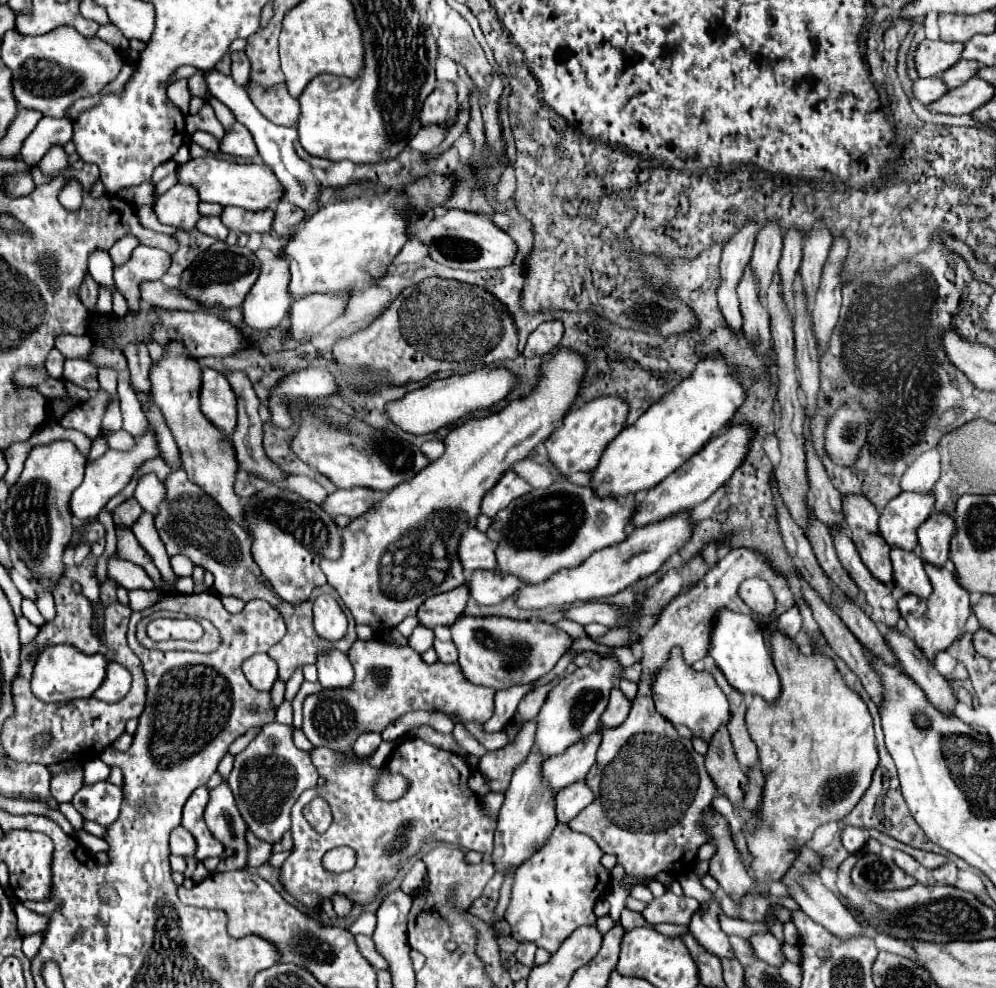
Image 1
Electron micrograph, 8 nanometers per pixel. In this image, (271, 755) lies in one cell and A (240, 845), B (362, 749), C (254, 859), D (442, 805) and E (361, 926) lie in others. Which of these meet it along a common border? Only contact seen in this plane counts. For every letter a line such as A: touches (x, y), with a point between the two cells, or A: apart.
A: touches (236, 804)
B: apart
C: touches (259, 837)
D: touches (295, 803)
E: apart

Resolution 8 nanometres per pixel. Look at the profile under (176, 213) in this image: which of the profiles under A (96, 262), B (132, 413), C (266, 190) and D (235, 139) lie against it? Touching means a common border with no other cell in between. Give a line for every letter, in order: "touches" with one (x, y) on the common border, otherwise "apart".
A: apart
B: apart
C: touches (193, 188)
D: apart

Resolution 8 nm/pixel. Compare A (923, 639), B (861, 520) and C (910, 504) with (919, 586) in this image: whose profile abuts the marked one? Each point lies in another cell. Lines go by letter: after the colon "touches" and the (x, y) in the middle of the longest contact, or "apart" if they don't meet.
A: touches (929, 582)
B: touches (891, 565)
C: touches (902, 550)

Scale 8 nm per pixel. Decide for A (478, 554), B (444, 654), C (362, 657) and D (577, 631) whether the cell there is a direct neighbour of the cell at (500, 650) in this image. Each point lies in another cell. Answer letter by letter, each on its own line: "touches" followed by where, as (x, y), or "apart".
A: apart
B: touches (455, 648)
C: touches (471, 681)
D: touches (564, 631)

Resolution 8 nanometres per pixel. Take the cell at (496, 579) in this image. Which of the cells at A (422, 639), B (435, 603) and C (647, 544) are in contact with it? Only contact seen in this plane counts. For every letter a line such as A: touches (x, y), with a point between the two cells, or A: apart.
A: apart
B: touches (468, 590)
C: touches (517, 591)

